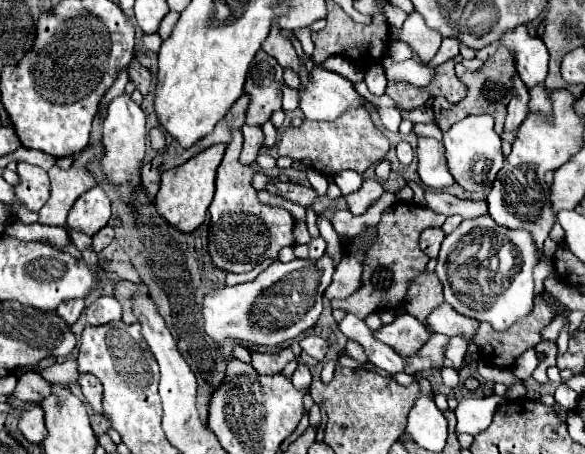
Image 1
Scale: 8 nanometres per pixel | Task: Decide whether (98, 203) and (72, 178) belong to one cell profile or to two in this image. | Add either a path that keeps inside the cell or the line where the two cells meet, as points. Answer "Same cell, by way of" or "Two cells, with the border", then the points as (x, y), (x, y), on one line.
Two cells, with the border (66, 226), (69, 211), (75, 204), (75, 201), (83, 193), (96, 186)

